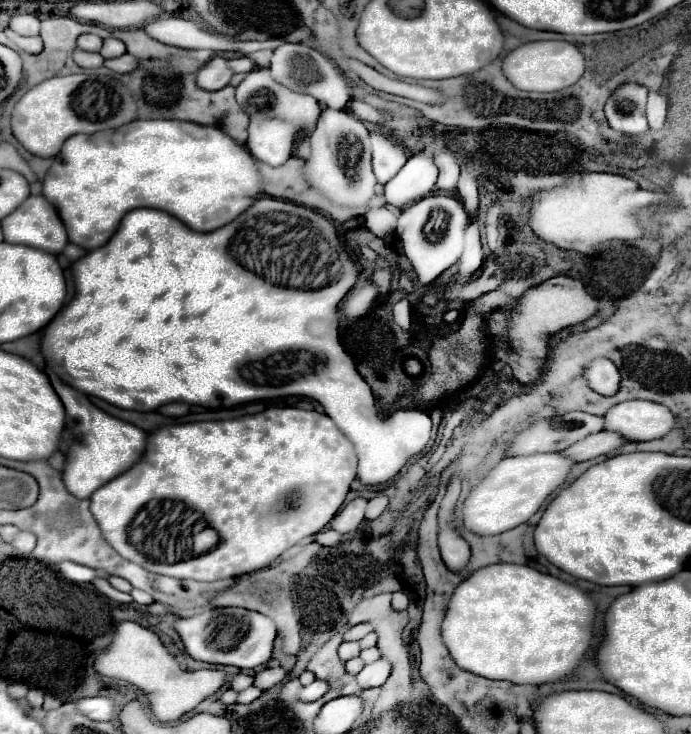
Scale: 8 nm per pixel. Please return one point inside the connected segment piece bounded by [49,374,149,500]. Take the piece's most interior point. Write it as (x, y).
(107, 447)

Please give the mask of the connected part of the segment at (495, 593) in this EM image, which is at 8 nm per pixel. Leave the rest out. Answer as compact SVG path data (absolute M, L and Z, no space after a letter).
M493 564L475 570L465 582L461 582L461 586L457 586L441 630L445 646L449 646L453 660L463 670L491 680L541 686L559 682L577 670L593 638L593 618L595 602L579 586L543 574L531 566Z

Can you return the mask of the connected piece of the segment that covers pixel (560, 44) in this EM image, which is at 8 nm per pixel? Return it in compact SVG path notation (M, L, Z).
M541 40L541 42L529 42L513 52L509 52L503 60L503 74L509 78L509 82L527 92L559 92L575 82L585 74L585 56L581 50L563 40Z

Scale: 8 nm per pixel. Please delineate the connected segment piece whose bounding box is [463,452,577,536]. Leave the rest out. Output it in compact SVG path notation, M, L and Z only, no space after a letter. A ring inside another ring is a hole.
M561 452L503 458L465 500L465 526L475 534L491 536L525 524L545 504L545 500L567 480L575 464L575 460Z

